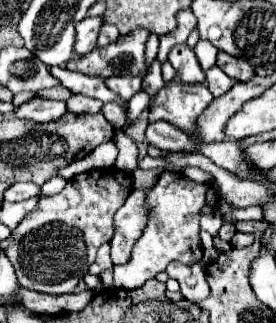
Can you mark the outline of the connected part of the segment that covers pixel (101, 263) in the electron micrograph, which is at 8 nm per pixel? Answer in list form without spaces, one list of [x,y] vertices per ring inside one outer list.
[[[102,244],[98,250],[98,256],[94,260],[94,264],[90,266],[90,274],[100,274],[108,268],[112,268],[112,260],[110,260],[110,244]]]

